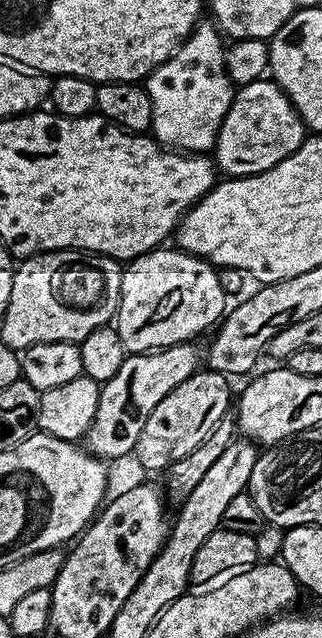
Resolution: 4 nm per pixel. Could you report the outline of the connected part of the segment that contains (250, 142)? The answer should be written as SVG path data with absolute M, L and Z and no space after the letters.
M260 79L238 86L232 96L231 106L215 140L213 160L218 172L228 178L257 175L293 155L304 139L304 123L285 91L274 80Z

